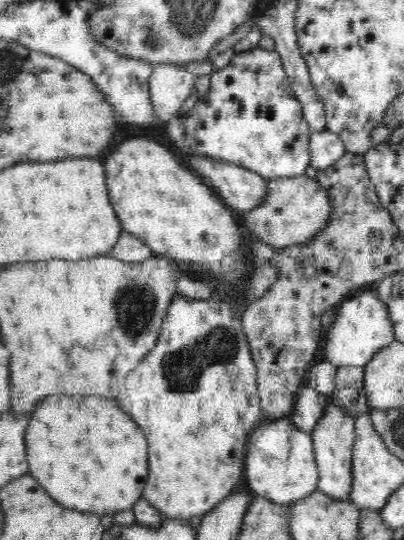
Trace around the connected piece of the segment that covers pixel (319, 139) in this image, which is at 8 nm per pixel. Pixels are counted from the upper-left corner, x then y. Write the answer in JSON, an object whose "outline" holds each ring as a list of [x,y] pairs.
{"outline":[[[328,129],[311,132],[309,150],[311,153],[310,165],[317,170],[334,165],[347,152],[340,136]]]}

